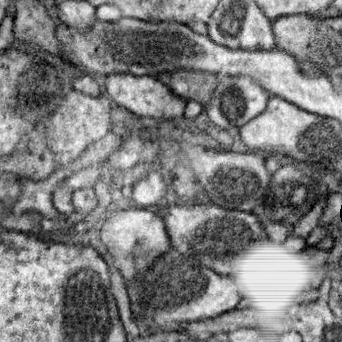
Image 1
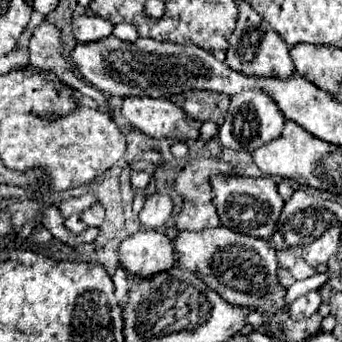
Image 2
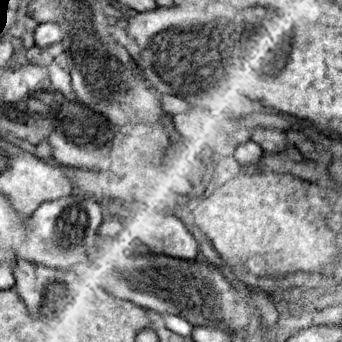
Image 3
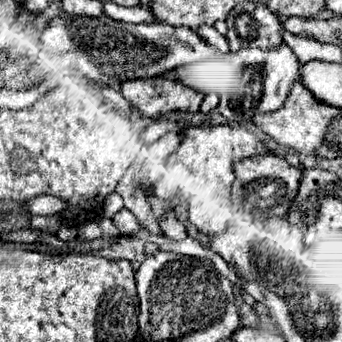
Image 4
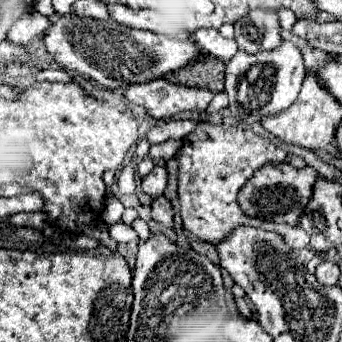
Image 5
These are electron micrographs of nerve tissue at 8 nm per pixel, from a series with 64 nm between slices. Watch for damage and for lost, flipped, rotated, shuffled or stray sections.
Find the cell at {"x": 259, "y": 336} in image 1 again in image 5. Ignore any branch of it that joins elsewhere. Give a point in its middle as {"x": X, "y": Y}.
{"x": 238, "y": 330}

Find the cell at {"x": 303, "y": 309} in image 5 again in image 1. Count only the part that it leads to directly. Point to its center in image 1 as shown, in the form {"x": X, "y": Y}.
{"x": 229, "y": 241}

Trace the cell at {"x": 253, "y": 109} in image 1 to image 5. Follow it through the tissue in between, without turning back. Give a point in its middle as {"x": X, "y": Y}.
{"x": 258, "y": 85}

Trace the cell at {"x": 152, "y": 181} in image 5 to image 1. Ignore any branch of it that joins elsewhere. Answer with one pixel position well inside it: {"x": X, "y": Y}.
{"x": 150, "y": 191}

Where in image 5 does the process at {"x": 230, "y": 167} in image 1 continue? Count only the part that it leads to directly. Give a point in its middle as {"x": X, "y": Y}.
{"x": 280, "y": 194}

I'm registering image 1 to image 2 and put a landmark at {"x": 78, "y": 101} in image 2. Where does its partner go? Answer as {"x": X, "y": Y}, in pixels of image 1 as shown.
{"x": 63, "y": 83}

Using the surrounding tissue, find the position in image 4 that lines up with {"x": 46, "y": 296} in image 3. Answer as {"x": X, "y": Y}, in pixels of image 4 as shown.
{"x": 252, "y": 21}

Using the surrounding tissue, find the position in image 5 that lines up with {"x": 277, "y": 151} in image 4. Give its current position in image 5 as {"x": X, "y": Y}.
{"x": 283, "y": 155}

